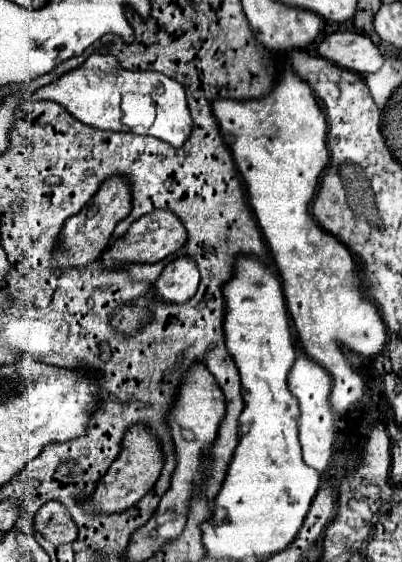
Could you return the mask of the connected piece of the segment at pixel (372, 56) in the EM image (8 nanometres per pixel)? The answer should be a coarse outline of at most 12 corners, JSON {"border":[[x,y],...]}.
{"border":[[334,32],[318,54],[358,74],[378,72],[380,48],[364,34]]}

